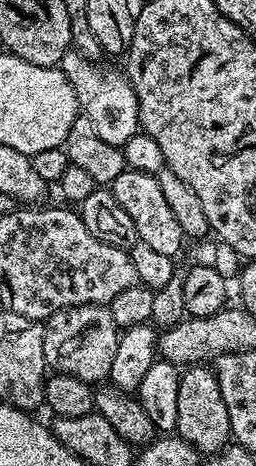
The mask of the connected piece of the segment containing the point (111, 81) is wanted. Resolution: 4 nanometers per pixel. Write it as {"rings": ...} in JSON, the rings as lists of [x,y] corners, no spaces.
{"rings":[[[68,51],[58,63],[58,69],[69,79],[69,87],[73,87],[75,104],[78,112],[88,117],[93,128],[101,134],[105,143],[113,143],[120,147],[134,139],[135,133],[140,132],[139,127],[139,100],[131,80],[122,68],[102,69],[90,57],[83,57],[80,53]]]}

